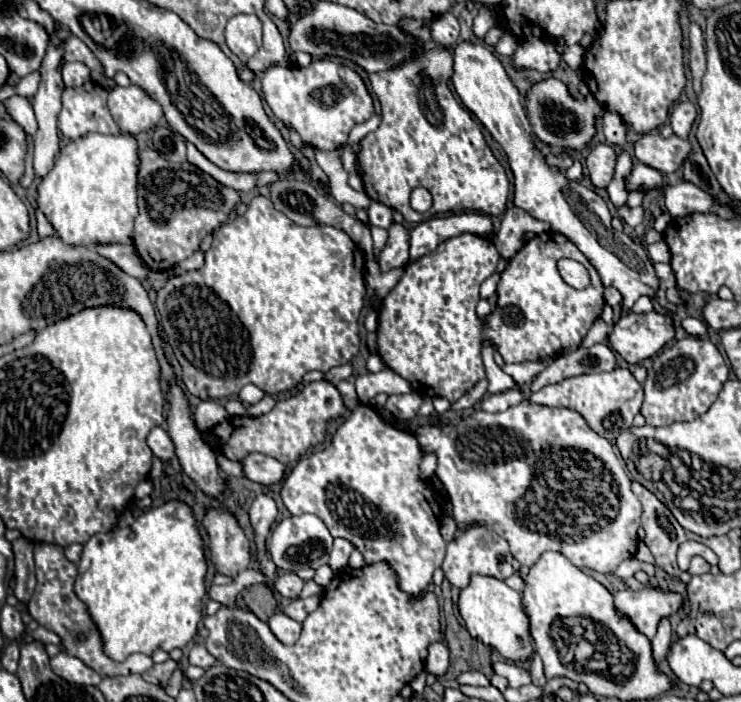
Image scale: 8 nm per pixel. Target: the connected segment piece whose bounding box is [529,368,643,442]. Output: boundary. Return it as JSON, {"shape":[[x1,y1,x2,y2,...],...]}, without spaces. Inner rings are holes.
{"shape":[[615,368,611,372,599,372,599,374,583,374,565,378,557,384,545,386,543,390,529,396,533,404,541,406,563,406,579,412,589,428,597,432,599,436,613,442,621,432,631,428,635,414,639,412,643,404,643,388,633,378,633,374,627,368]]}

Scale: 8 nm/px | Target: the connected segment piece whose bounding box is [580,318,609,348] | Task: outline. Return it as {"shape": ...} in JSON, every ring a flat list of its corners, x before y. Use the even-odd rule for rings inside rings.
{"shape":[[599,318,599,320,595,320,595,324,591,326,587,336,581,341,580,347,589,348,597,342,607,344,607,334,609,334,609,326]]}

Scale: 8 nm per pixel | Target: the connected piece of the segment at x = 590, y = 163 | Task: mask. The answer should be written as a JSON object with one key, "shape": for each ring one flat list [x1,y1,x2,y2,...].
{"shape":[[597,144,589,158,587,158,587,168,589,168,589,176,591,182,597,188,607,188,607,184,611,182,613,174,615,174,615,162,617,162,617,154,613,146,607,144]]}

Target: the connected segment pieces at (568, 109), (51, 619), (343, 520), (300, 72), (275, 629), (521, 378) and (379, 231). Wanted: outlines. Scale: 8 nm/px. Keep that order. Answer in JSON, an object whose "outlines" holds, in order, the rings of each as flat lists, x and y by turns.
{"outlines":[[[553,76,545,78,541,82,535,82,527,90,527,94,523,98,523,106,527,112,529,124,531,124,533,138,537,138,539,142,543,142,551,148,561,148,561,150,585,148,597,132,597,128,595,128,597,118,603,116,603,108,591,94,587,94,583,100,577,100,571,96,567,86]],[[37,542,35,544,35,572,37,572,37,588,33,598,29,600,29,614,47,630,55,632,61,638,63,650,69,656,83,660,89,668,95,668,101,676,127,676,127,674,143,674,153,666,153,660,145,654,131,654,125,662,115,662,103,652,103,638,99,628,95,626,85,602,81,602,75,592,75,576,77,564,69,562,63,554,63,548,57,544]],[[359,404,353,414,337,428,331,444,325,450,303,456,289,472,283,482,281,498,293,516,311,512,327,524,333,538,351,540,365,556,367,564,387,560,395,568,399,586,405,592,423,594,433,580,435,568,439,568,445,558,445,540,439,534,441,502,435,500,435,494,419,476,421,458,423,450,419,448,413,434,393,428,379,418,375,408]],[[317,58,307,68,271,66,261,74,265,102,271,112,289,128,297,130,303,144,319,150,337,150,347,142,351,128,375,112,373,98,363,78,345,64]],[[283,612,273,614,267,624,269,624,271,632,277,636,277,640,283,642,283,644,287,644,287,646,295,644,295,640,299,638,299,628,301,628,301,624,295,622,295,620,291,620,291,618,287,618]],[[555,354,555,356,549,356,549,358,543,358,543,360,537,360,537,362,523,362,523,364,505,364,503,366,503,370,517,382,517,384,523,384,523,382,531,382,541,370,545,370,555,358,557,358,559,354]],[[371,226,371,234,373,234,373,242,375,242,373,252,375,252,375,256,379,256,379,252,383,250,383,246,385,246,385,242,387,242,387,232,385,232,383,228,373,228,373,226]]]}

